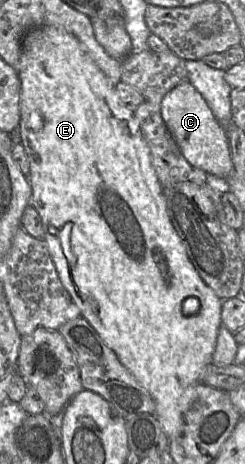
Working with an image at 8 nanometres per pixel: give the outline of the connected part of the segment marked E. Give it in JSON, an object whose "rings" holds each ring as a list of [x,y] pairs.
{"rings":[[[44,26],[29,31],[22,40],[22,51],[17,73],[21,83],[20,122],[18,126],[18,134],[21,139],[21,144],[24,147],[30,166],[30,175],[28,176],[28,180],[32,190],[31,204],[41,217],[44,230],[44,240],[47,244],[47,248],[49,250],[50,256],[53,260],[61,283],[68,291],[74,304],[79,308],[81,316],[84,317],[89,322],[89,324],[95,329],[95,331],[98,333],[103,342],[114,351],[122,365],[149,392],[156,405],[154,415],[160,422],[165,434],[168,436],[169,439],[176,438],[180,436],[183,432],[184,414],[190,408],[191,403],[195,398],[195,388],[198,384],[202,383],[205,368],[211,363],[212,354],[216,346],[218,330],[221,326],[221,305],[223,300],[221,300],[216,295],[216,293],[210,287],[208,287],[200,278],[199,274],[197,273],[196,269],[194,268],[193,264],[187,256],[185,247],[182,244],[181,239],[179,238],[174,227],[172,226],[172,223],[167,213],[166,199],[162,192],[162,185],[158,180],[155,170],[152,166],[150,149],[142,136],[139,123],[133,115],[133,111],[127,109],[124,106],[124,104],[121,102],[120,98],[118,97],[115,91],[114,85],[109,81],[109,79],[105,76],[105,74],[100,70],[100,68],[96,65],[93,59],[89,56],[88,52],[86,51],[85,47],[80,43],[80,41],[74,35],[66,32],[61,28],[54,26]]]}

